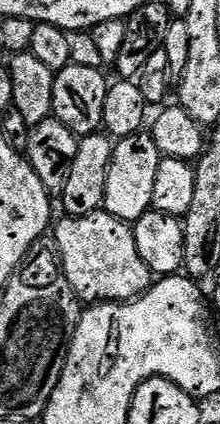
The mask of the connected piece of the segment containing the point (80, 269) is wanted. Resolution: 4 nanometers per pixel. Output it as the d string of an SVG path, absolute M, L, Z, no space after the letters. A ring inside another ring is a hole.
M106 210L87 216L65 216L62 219L53 230L57 244L55 248L60 257L61 270L82 303L89 306L97 303L126 303L143 296L151 288L153 273L137 250L134 227L130 223L123 222ZM91 242L93 250L107 248L107 254L133 254L135 260L91 260Z

